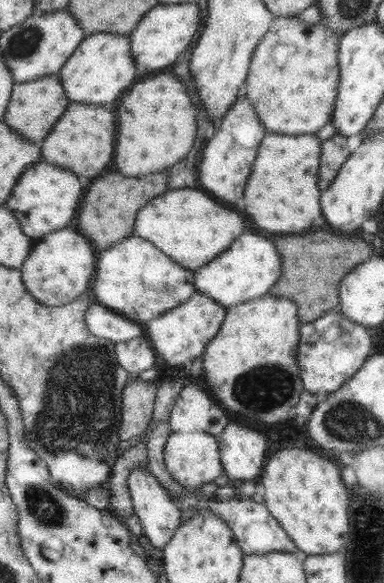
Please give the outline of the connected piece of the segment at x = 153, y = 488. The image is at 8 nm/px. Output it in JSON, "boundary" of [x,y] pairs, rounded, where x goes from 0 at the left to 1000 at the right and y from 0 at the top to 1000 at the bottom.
{"boundary":[[[354,801],[333,816],[331,837],[349,866],[349,880],[370,901],[370,918],[388,923],[398,938],[424,943],[471,897],[474,877],[466,873],[461,851],[440,847],[440,840],[430,840],[401,815],[370,801]]]}

